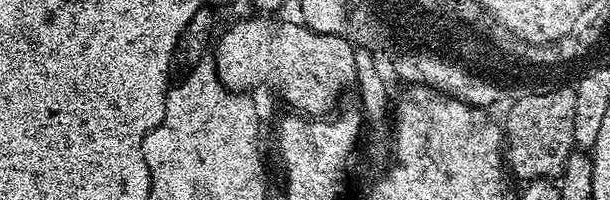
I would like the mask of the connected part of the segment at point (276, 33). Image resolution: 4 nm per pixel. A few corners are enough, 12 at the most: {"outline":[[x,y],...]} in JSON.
{"outline":[[301,21],[234,22],[212,61],[228,90],[274,85],[291,111],[331,113],[355,47]]}

